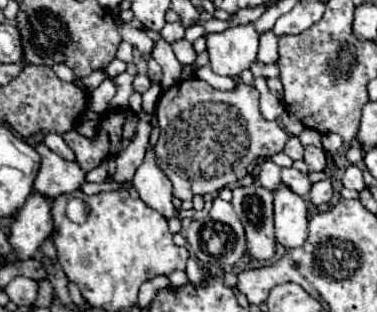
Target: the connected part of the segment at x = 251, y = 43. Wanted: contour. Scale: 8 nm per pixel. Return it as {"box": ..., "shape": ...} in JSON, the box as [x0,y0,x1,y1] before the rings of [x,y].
{"box":[205,24,257,76],"shape":[[[241,24],[219,34],[205,34],[211,70],[221,76],[239,76],[257,58],[255,24]]]}

